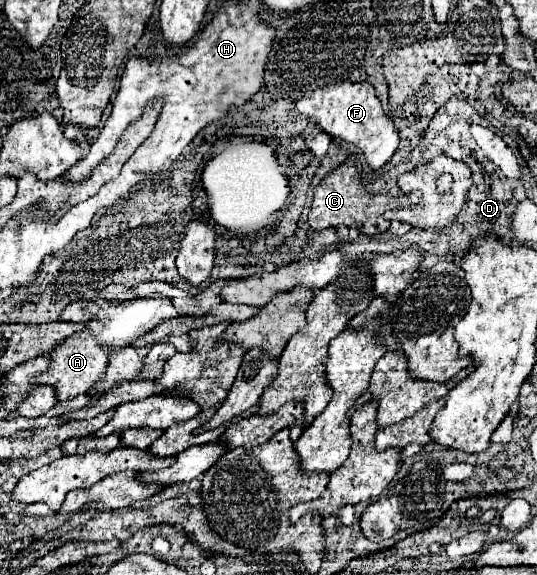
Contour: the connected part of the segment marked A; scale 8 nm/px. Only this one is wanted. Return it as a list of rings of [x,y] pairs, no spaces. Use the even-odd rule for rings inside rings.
[[[166,296],[136,298],[128,302],[118,302],[118,304],[102,298],[97,298],[95,302],[100,307],[96,318],[86,324],[86,330],[72,334],[66,342],[62,342],[62,346],[56,346],[54,352],[50,354],[54,358],[54,366],[38,374],[38,384],[54,386],[58,400],[70,400],[78,394],[88,394],[96,386],[96,382],[102,378],[102,374],[106,374],[110,350],[124,348],[132,344],[136,338],[140,338],[142,334],[154,330],[160,322],[180,316],[178,308]]]

